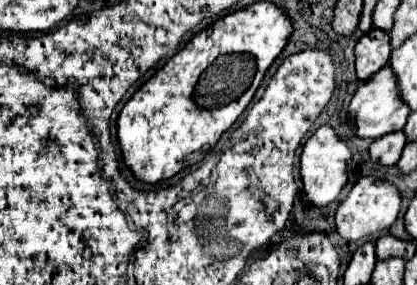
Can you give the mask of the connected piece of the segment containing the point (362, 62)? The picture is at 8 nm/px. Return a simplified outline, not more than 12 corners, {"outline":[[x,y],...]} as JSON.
{"outline":[[370,29],[354,47],[356,75],[372,77],[390,59],[386,31]]}

